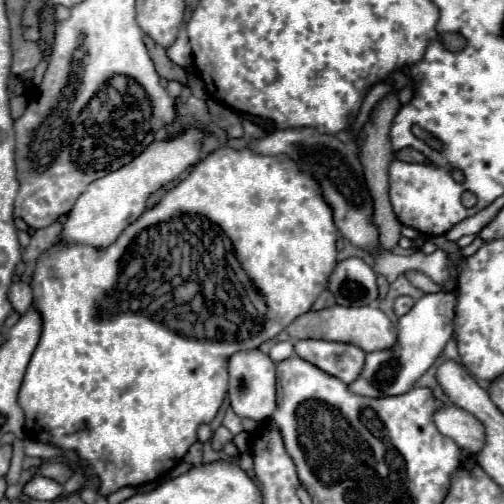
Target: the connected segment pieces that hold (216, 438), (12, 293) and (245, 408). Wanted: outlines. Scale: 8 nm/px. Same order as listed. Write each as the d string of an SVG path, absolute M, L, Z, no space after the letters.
M219 426L215 432L213 432L213 440L211 440L211 444L213 444L213 448L223 448L227 442L231 442L233 440L233 434L225 428L225 426Z
M15 282L9 290L9 300L19 314L25 314L33 304L33 290L27 282Z
M261 350L233 354L229 358L229 400L237 416L267 420L275 410L275 362Z

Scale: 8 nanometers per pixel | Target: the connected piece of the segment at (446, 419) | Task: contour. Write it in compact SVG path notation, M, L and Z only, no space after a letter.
M441 406L435 412L435 424L441 434L453 438L463 450L477 454L485 446L485 426L461 408Z

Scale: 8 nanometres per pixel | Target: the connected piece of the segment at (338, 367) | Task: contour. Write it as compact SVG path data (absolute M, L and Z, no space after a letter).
M297 340L295 352L303 360L325 370L327 374L341 378L345 384L355 382L365 366L365 352L353 344L327 340Z

